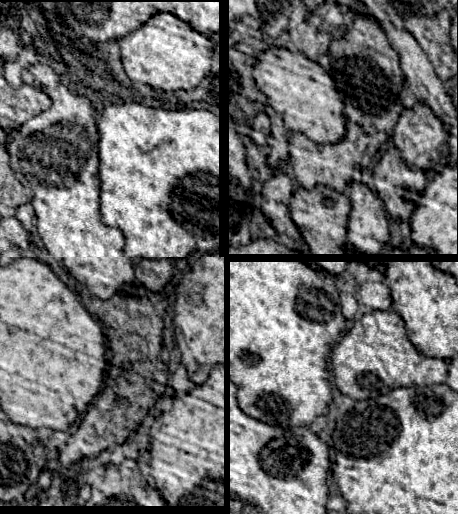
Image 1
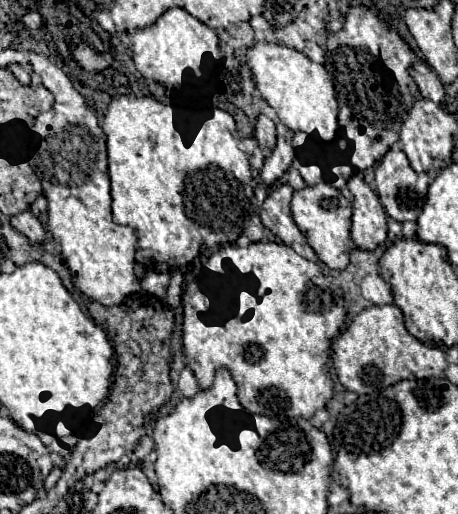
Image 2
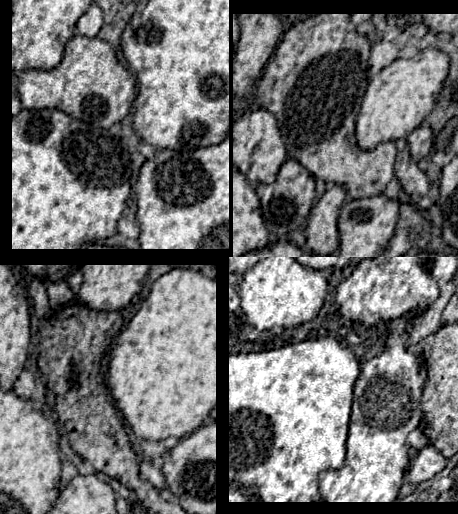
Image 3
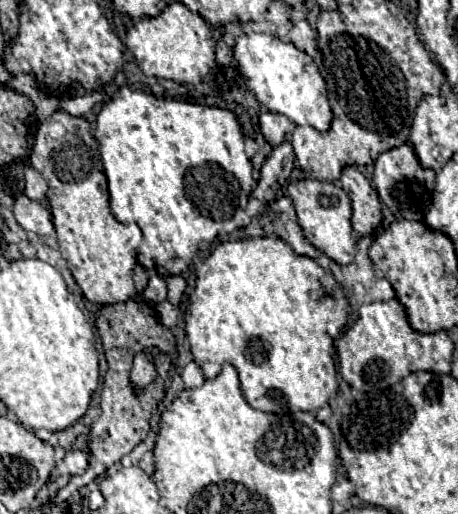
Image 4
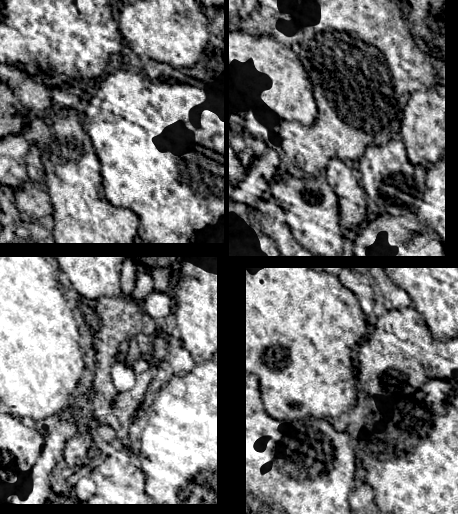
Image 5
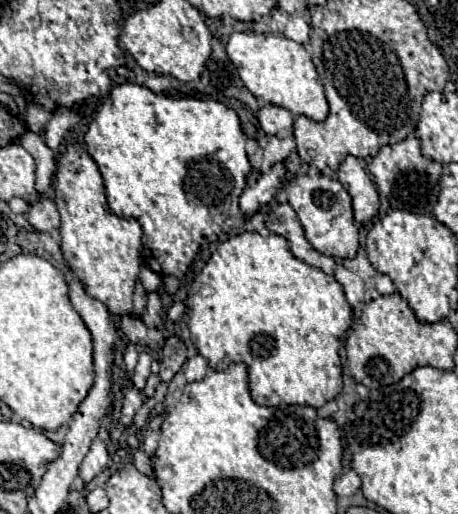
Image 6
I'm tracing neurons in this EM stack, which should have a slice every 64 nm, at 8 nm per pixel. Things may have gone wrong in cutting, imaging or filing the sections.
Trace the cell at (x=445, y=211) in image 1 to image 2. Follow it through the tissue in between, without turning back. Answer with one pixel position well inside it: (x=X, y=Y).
(x=456, y=216)

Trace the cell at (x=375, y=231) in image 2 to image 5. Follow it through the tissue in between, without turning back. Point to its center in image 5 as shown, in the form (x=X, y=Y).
(x=353, y=203)

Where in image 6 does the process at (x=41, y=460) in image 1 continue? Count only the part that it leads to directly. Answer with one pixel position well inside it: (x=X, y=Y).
(x=4, y=463)

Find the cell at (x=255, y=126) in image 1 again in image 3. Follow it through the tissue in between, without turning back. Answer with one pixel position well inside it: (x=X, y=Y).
(x=419, y=140)

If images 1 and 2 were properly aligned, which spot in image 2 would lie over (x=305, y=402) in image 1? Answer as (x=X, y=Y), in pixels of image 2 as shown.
(x=304, y=398)

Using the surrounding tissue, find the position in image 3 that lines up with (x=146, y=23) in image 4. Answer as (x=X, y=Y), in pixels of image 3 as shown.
(x=310, y=268)

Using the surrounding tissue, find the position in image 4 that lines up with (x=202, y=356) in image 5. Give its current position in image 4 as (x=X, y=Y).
(x=214, y=366)

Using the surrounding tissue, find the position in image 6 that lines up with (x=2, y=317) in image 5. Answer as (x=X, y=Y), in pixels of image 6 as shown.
(x=14, y=327)

